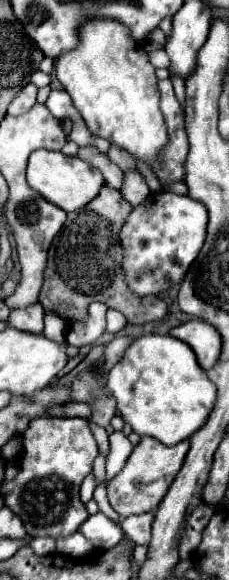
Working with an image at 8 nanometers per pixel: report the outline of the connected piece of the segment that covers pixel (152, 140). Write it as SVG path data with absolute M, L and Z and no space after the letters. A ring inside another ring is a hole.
M86 19L78 27L78 45L54 59L56 79L64 85L74 101L74 107L84 117L92 135L108 139L112 145L136 155L140 161L148 163L156 157L156 151L168 141L164 119L160 115L160 93L158 79L154 75L154 65L148 61L148 53L116 19Z

